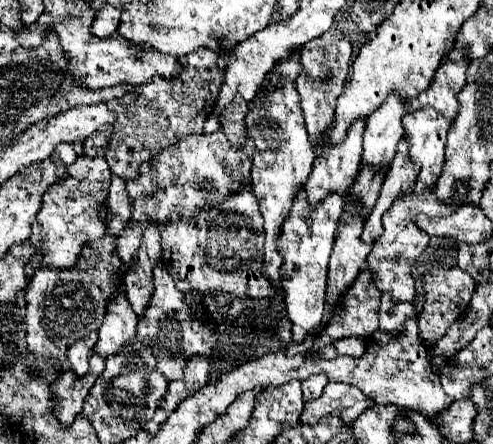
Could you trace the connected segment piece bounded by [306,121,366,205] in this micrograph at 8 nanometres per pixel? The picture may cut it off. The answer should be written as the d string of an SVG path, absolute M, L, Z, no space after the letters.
M366 121L354 123L350 135L334 147L326 147L326 155L316 155L310 179L306 183L308 203L316 205L330 193L346 195L346 187L358 175L358 163L362 157L362 127Z

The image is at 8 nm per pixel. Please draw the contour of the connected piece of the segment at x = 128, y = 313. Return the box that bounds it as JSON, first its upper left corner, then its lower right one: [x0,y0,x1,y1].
[94,291,138,357]

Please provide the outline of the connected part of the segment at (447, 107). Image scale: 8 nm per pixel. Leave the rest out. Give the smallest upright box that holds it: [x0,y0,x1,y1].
[406,61,468,119]

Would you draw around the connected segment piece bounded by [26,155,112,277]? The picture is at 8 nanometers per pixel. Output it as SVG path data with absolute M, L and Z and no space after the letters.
M80 155L72 165L68 165L62 181L48 187L42 209L32 223L30 241L38 247L38 255L26 265L28 277L34 275L36 267L74 267L80 259L80 249L86 241L104 237L106 199L110 189L110 167L104 157Z

